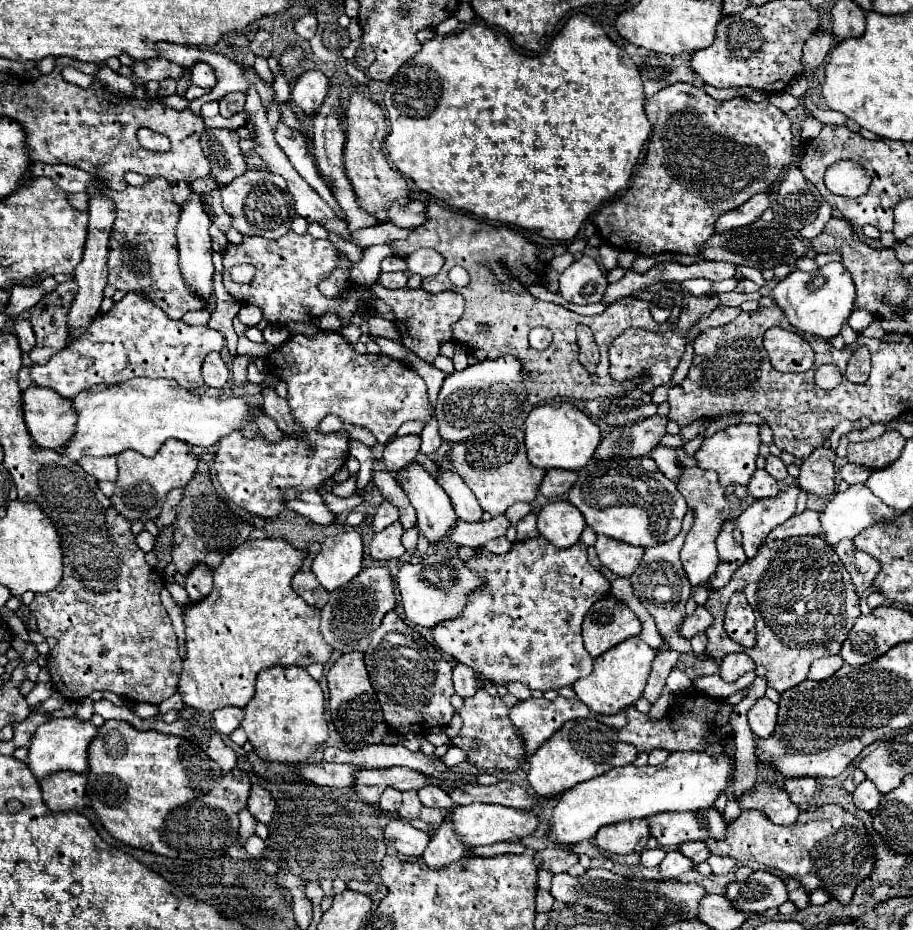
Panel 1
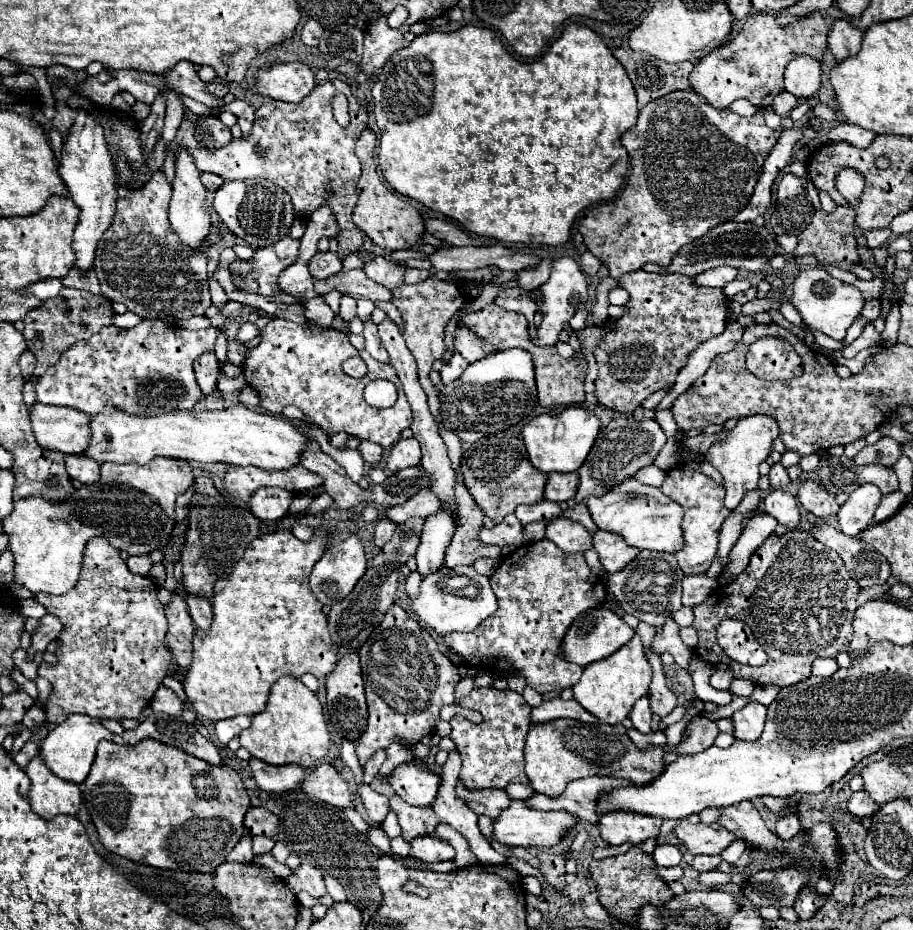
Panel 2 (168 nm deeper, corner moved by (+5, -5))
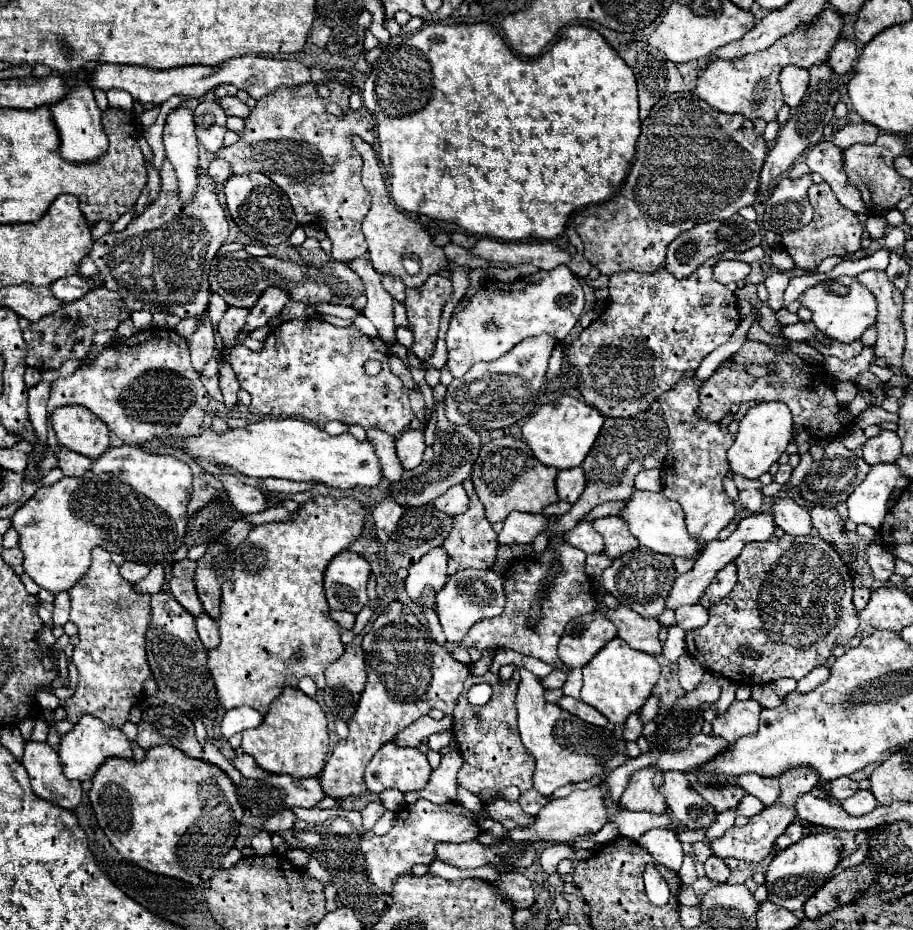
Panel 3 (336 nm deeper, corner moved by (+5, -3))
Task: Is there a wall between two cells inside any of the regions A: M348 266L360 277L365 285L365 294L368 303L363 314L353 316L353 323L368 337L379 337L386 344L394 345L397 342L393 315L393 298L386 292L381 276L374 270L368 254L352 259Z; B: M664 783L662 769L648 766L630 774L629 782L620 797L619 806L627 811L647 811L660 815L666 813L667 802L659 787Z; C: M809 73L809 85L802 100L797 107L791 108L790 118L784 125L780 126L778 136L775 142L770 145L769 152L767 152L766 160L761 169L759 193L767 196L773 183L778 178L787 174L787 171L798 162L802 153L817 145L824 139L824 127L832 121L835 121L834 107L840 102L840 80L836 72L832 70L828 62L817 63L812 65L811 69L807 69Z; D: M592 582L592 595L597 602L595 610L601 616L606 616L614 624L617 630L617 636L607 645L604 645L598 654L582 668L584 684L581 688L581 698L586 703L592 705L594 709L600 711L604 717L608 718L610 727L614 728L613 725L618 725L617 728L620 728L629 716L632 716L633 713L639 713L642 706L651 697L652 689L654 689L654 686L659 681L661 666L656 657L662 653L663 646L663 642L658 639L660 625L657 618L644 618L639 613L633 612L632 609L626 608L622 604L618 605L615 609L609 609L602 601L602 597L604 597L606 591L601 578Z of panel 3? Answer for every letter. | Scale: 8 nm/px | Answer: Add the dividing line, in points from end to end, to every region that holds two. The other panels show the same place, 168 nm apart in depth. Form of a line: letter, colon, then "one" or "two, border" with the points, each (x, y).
A: two, border (362, 314), (372, 323), (380, 337)
B: one
C: one
D: two, border (616, 636), (625, 640), (633, 648), (652, 654), (655, 657)

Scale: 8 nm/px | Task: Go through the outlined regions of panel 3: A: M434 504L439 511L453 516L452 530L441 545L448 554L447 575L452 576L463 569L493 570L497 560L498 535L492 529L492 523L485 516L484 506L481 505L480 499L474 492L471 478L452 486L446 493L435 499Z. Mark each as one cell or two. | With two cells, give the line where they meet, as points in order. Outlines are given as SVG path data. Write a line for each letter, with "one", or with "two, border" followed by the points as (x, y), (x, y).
A: two, border (461, 484), (468, 493), (469, 505), (465, 511), (453, 516)

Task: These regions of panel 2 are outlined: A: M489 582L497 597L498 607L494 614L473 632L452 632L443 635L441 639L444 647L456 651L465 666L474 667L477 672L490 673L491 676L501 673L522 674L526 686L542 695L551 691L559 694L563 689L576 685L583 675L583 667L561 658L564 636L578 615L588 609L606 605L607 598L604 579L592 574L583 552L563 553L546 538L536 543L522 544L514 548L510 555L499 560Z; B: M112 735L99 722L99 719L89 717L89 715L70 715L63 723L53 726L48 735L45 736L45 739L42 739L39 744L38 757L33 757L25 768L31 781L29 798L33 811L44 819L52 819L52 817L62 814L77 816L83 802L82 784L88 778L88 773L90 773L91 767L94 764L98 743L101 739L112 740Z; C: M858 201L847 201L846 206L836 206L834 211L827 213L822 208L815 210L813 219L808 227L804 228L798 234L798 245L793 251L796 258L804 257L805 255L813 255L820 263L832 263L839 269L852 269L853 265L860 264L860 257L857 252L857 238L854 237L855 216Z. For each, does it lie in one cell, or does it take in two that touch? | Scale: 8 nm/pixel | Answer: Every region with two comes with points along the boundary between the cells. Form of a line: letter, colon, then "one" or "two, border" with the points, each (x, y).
A: one
B: two, border (38, 756), (59, 778), (64, 778), (81, 785)
C: one

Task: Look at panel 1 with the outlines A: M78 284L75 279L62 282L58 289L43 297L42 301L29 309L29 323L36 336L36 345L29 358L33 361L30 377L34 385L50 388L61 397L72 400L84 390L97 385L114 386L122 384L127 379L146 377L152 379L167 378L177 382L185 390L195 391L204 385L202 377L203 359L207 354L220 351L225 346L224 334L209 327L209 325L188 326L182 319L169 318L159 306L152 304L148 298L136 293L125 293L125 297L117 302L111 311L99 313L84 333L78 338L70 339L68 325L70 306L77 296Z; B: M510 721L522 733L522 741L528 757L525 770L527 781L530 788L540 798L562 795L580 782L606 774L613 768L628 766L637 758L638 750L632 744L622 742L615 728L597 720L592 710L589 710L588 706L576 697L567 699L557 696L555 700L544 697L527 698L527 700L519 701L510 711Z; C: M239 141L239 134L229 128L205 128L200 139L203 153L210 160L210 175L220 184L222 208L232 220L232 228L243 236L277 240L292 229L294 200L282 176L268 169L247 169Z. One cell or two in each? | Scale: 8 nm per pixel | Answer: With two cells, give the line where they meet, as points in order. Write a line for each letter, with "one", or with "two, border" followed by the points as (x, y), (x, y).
A: two, border (71, 340), (45, 363), (36, 363), (34, 365)
B: two, border (593, 715), (569, 719), (527, 756)
C: two, border (247, 169), (233, 178), (220, 187)

